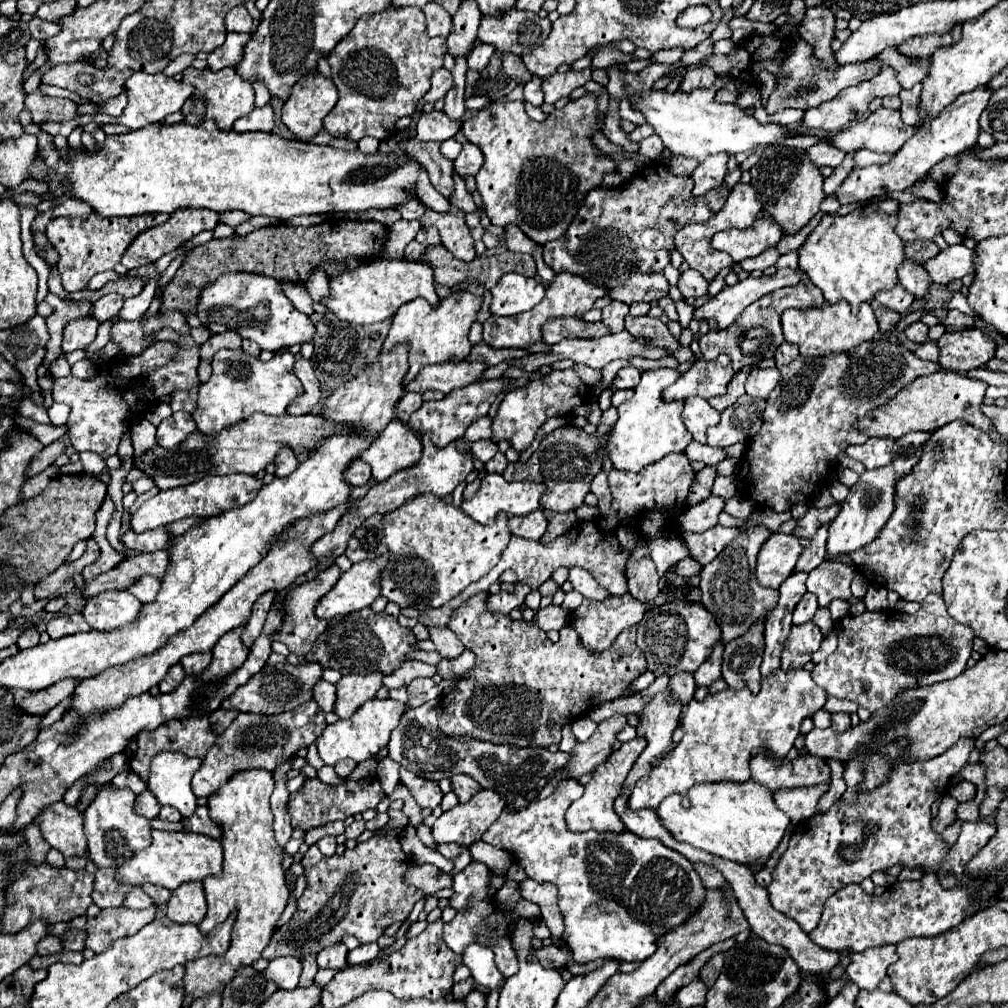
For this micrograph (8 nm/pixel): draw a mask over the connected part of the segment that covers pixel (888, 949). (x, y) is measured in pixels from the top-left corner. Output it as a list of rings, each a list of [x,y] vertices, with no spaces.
[[[879,946],[857,954],[851,952],[849,958],[851,962],[845,972],[851,982],[855,982],[861,990],[875,990],[887,976],[887,966],[897,960],[897,952],[895,946]]]

